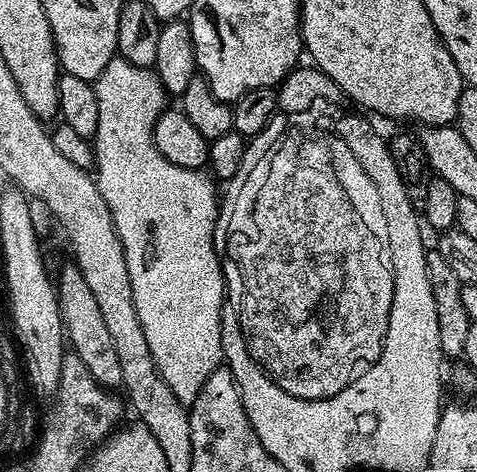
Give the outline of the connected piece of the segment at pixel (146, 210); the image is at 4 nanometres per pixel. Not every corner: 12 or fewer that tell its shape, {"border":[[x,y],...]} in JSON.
{"border":[[114,57],[95,178],[171,393],[222,366],[217,187],[155,149],[167,94]]}

